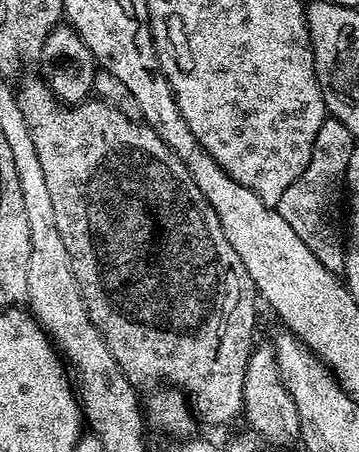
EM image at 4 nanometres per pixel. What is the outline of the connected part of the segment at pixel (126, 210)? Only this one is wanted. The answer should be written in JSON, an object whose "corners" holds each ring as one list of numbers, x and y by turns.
{"corners":[[34,78,25,80,17,87,21,113,25,117,25,125,29,127,33,146,37,149,41,170,45,173,45,186,49,188,49,197,53,201,53,210,57,217,57,230,65,241,65,249,69,249,71,272,73,277,77,277,77,285,81,289,81,297,85,301,89,317,93,325,97,325,101,337,107,343,109,353,113,353,116,365,137,389,159,389,164,385,178,389,184,396,189,397,192,412,202,422,204,419,207,423,231,423,235,418,239,419,243,414,242,386,245,382,245,365,256,342,257,292,241,257,237,257,237,249,229,245,217,213,211,208,209,201,205,201,205,193,201,193,201,189,193,185,193,177,189,177,189,169,185,169,177,153,173,153,173,149,169,149,169,145,165,145,165,141,161,141,161,137,157,137,157,133,153,133,153,129,146,123,125,117,124,113,95,97,74,106,61,105,42,78]]}

